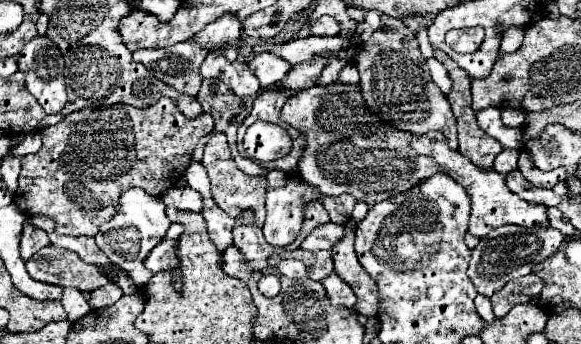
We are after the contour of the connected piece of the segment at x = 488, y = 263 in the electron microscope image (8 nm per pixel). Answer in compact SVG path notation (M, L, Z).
M503 225L499 229L493 229L473 249L467 275L473 281L477 293L491 297L507 281L531 273L537 263L541 263L545 257L553 255L559 249L561 241L563 241L563 233L553 229L553 227L547 227L547 229L527 229L527 227L517 227L517 225Z

